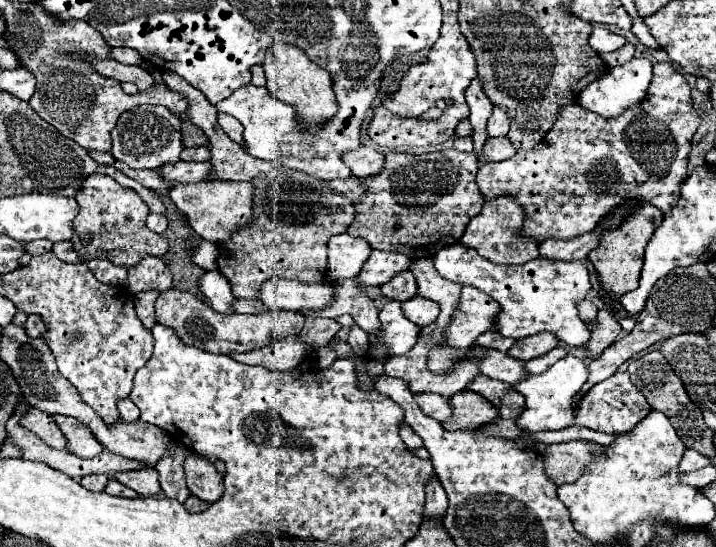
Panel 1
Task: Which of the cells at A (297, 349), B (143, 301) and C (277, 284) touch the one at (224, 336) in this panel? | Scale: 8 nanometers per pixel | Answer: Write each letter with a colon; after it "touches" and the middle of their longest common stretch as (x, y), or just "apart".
A: touches (263, 346)
B: touches (154, 307)
C: touches (285, 309)

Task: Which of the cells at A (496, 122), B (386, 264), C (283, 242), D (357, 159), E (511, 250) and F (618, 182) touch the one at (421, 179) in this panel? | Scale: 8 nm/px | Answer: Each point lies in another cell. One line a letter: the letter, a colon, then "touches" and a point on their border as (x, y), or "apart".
A: apart
B: touches (394, 250)
C: touches (353, 217)
D: touches (381, 171)
E: touches (471, 219)
F: touches (477, 184)

